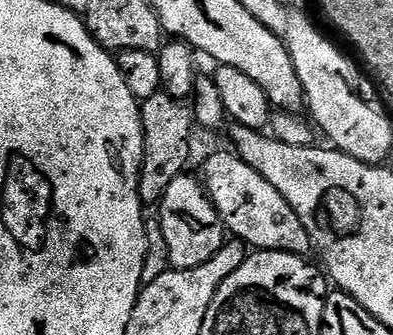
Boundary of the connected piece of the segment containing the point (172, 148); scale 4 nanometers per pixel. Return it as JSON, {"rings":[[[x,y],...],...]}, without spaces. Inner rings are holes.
{"rings":[[[166,93],[142,100],[143,164],[139,167],[139,199],[145,205],[158,204],[165,189],[173,185],[178,175],[188,170],[187,158],[191,155],[191,127],[193,111],[186,102]]]}

